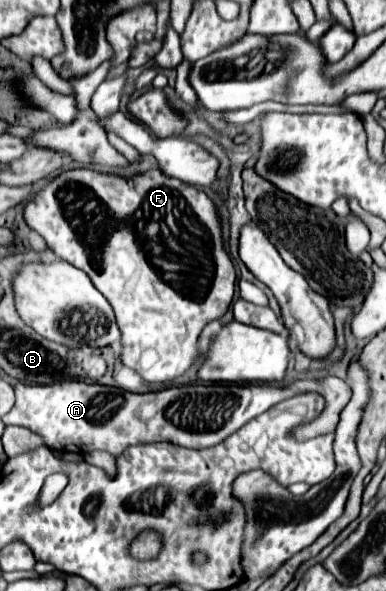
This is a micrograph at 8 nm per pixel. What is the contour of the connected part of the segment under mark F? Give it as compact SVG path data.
M76 168L76 170L66 170L60 176L56 176L54 180L50 180L26 206L24 206L24 220L26 224L36 230L48 244L48 248L62 260L70 262L72 266L84 270L92 284L106 296L106 300L110 302L114 314L116 314L116 324L122 332L122 352L120 352L120 360L124 366L132 368L134 372L138 372L146 382L172 382L176 376L182 376L190 364L196 360L198 356L198 336L200 330L212 322L218 320L226 314L232 296L234 296L234 284L236 284L236 270L232 260L228 258L226 250L224 250L224 242L222 242L222 224L220 224L220 214L212 202L212 198L208 198L200 188L186 184L182 180L170 178L166 176L162 170L150 170L146 174L138 174L138 176L130 176L130 178L122 178L122 176L114 176L114 174L102 174L102 172L94 172L88 168Z

